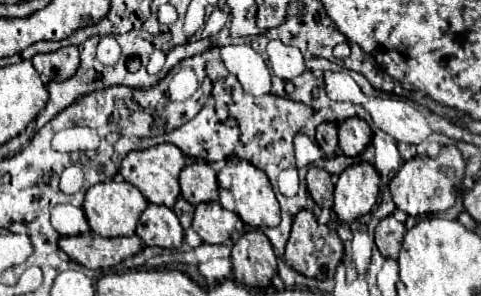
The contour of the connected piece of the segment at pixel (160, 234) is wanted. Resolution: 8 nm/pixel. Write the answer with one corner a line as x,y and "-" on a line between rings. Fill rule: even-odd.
148,204
140,214
136,234
148,246
160,246
176,250
182,244
184,228
180,226
176,214
164,204

